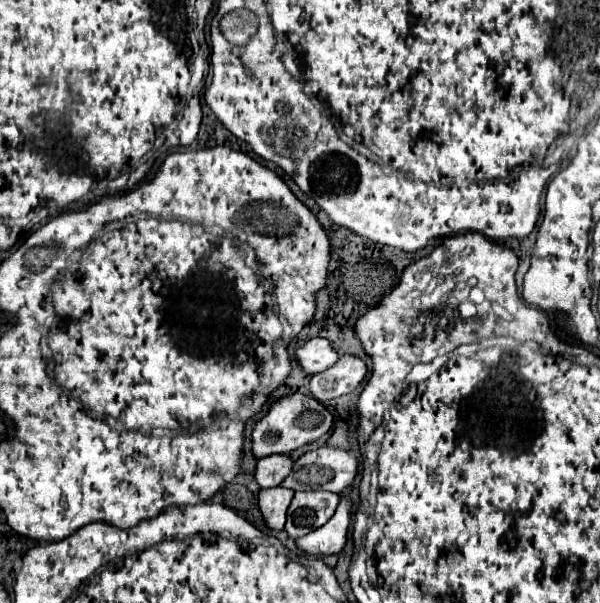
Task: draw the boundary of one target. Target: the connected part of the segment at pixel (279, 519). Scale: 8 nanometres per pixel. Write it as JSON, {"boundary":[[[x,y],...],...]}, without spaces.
{"boundary":[[[270,487],[258,493],[258,505],[270,529],[284,529],[286,511],[292,497],[294,497],[294,491],[286,487]]]}

